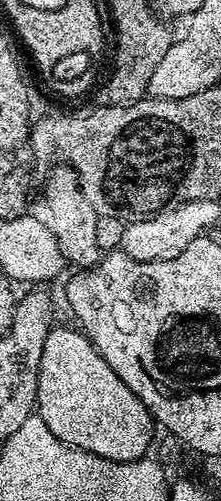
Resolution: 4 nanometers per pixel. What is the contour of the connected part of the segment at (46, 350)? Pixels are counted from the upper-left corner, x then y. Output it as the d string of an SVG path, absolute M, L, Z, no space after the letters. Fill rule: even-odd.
M74 326L51 327L44 339L39 374L41 385L36 412L60 442L112 462L132 462L149 453L146 451L156 429L150 411L120 382L116 370L104 362L85 332Z

